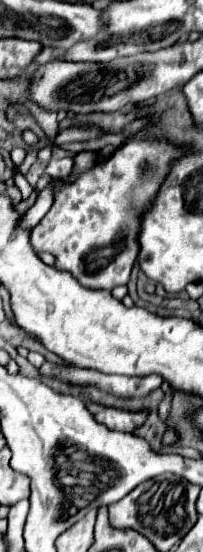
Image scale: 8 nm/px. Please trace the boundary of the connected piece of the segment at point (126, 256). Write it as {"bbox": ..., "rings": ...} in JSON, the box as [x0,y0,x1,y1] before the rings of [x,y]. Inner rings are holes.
{"bbox":[31,141,185,291],"rings":[[[129,141],[73,183],[51,179],[53,205],[41,223],[31,229],[33,249],[55,255],[55,267],[69,271],[87,289],[111,291],[117,285],[127,285],[139,251],[139,213],[151,205],[171,159],[181,155],[185,155],[181,149],[165,141]],[[131,227],[135,227],[135,233]]]}

